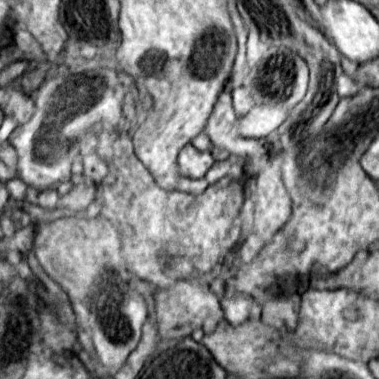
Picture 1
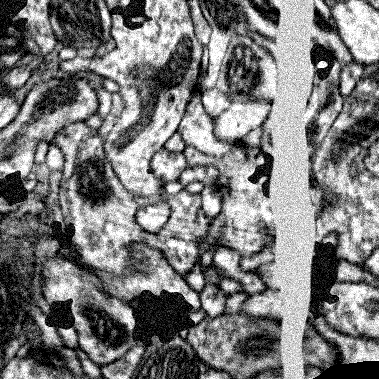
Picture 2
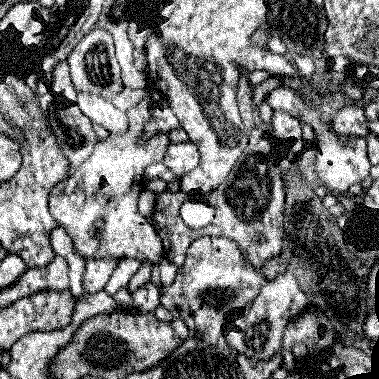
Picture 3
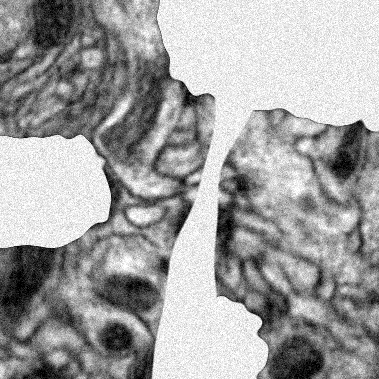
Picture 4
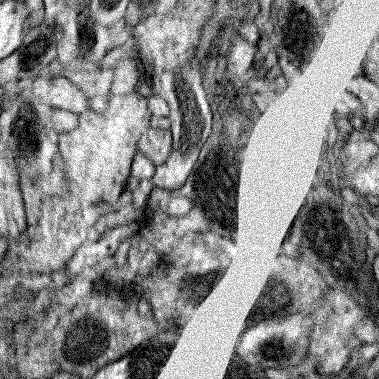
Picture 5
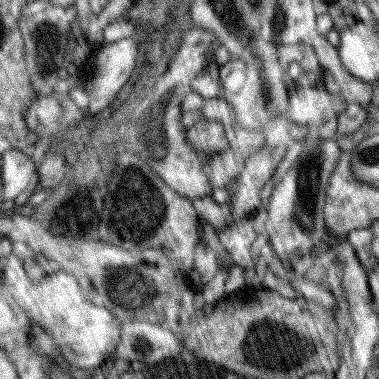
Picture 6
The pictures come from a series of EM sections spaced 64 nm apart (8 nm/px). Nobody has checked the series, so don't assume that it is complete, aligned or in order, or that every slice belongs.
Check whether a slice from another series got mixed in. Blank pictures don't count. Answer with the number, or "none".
none

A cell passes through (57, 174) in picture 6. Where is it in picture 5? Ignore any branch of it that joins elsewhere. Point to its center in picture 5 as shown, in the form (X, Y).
(357, 148)

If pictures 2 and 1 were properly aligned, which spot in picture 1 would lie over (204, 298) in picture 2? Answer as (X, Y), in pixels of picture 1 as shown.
(224, 299)

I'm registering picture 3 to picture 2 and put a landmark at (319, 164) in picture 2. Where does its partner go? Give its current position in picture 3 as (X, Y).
(70, 163)

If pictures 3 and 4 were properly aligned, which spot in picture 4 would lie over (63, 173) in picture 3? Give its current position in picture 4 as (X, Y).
(349, 189)

